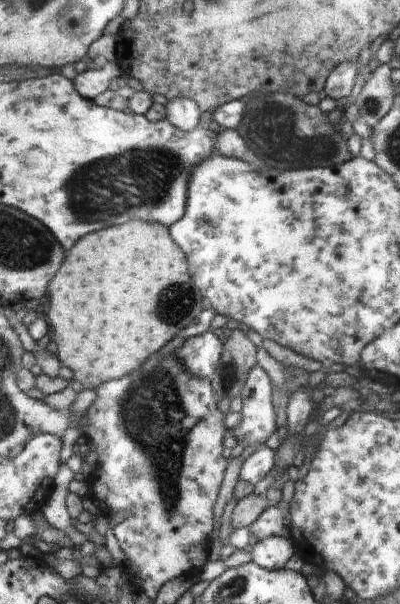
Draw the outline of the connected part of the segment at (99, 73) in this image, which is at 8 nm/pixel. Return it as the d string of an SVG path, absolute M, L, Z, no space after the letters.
M109 63L107 67L100 70L89 69L83 73L71 75L71 81L82 98L93 101L96 96L109 89L110 82L117 73L119 69L113 63Z

